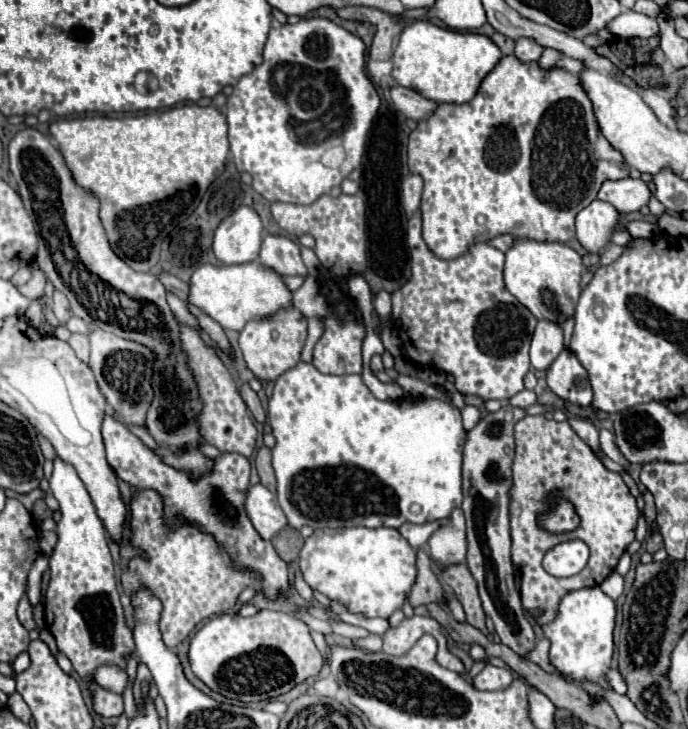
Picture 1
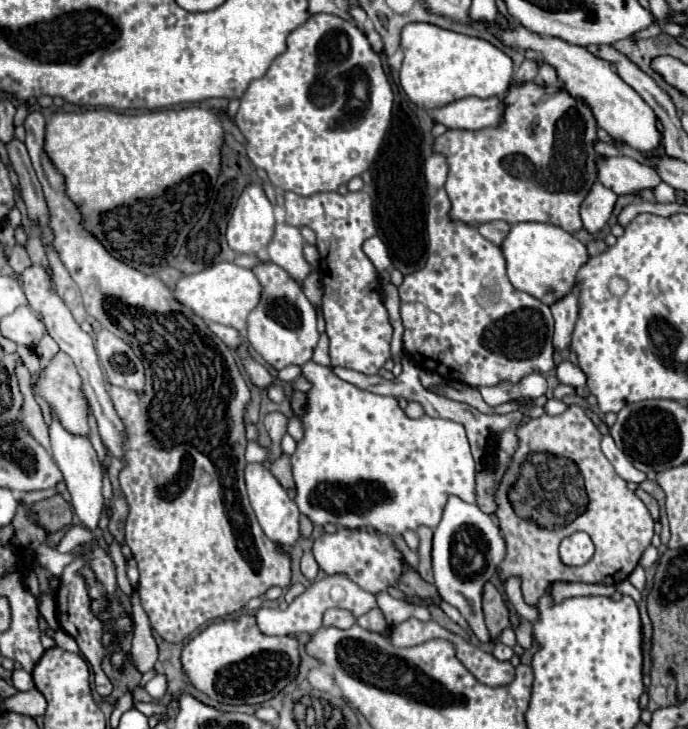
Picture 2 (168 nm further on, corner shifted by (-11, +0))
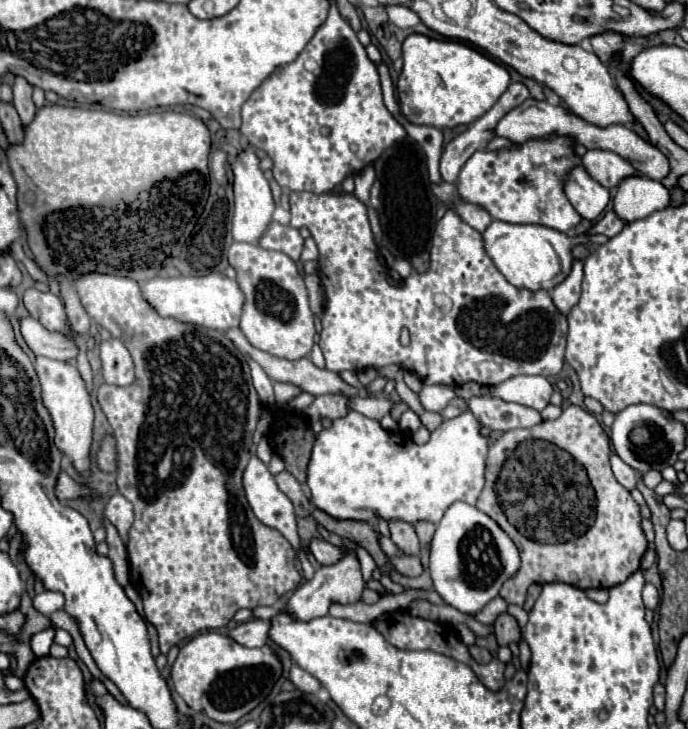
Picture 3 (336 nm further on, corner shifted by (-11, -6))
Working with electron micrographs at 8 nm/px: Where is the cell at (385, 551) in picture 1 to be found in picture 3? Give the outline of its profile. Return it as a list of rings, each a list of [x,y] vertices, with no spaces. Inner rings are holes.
[[[313,539],[309,543],[309,549],[313,553],[313,557],[317,559],[319,565],[331,565],[331,563],[337,563],[339,559],[343,559],[343,547],[337,547],[337,545],[331,545],[323,539]]]

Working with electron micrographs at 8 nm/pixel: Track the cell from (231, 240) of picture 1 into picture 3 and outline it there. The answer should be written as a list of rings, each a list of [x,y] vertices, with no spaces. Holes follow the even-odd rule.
[[[251,147],[243,153],[239,153],[237,161],[233,163],[233,189],[235,189],[235,217],[233,217],[233,239],[235,241],[245,241],[245,243],[257,243],[271,225],[271,215],[273,215],[273,197],[267,179],[263,177],[263,171],[259,169],[259,159],[251,151]]]

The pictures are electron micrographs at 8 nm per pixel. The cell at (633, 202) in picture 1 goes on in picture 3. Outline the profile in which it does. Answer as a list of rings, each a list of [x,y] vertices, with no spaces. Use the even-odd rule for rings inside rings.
[[[587,151],[587,155],[583,155],[583,167],[597,183],[607,189],[617,187],[625,177],[639,175],[639,171],[631,167],[631,163],[627,163],[613,151]]]

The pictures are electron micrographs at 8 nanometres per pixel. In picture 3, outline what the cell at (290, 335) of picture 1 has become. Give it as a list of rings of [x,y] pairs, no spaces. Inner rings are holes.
[[[233,243],[229,247],[229,263],[235,267],[237,283],[247,297],[241,317],[241,331],[247,341],[253,347],[281,359],[295,361],[309,357],[315,343],[315,325],[305,281],[297,273],[295,261],[291,261],[285,253],[267,251],[253,243]]]

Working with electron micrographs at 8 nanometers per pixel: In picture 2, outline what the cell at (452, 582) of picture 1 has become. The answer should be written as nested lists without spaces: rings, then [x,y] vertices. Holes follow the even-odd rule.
[[[487,583],[483,589],[483,611],[491,639],[499,639],[499,633],[511,627],[511,621],[509,621],[509,607],[493,583]]]

